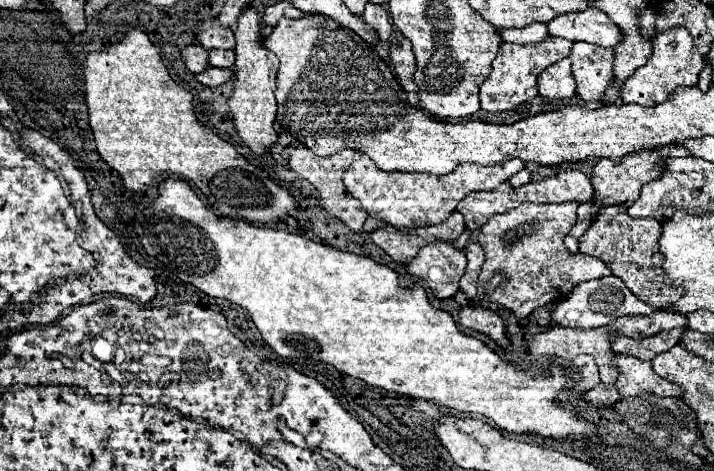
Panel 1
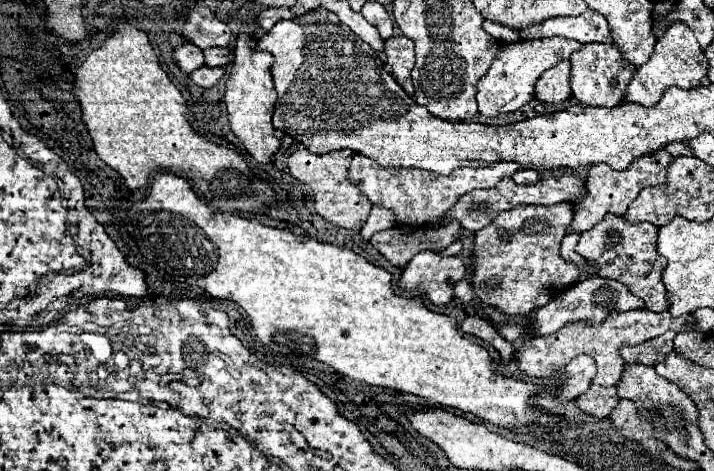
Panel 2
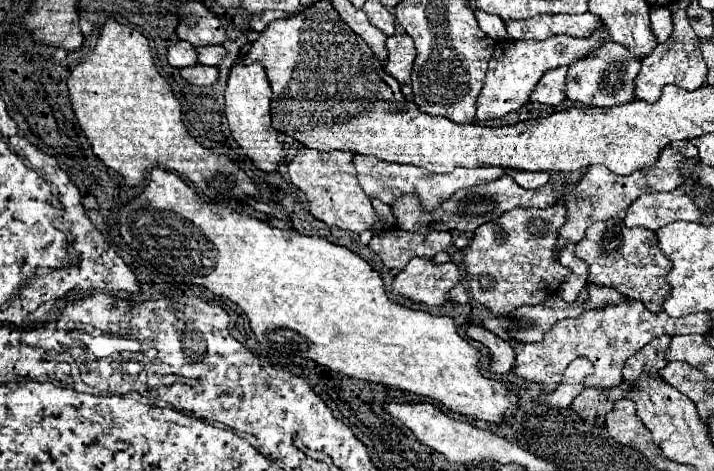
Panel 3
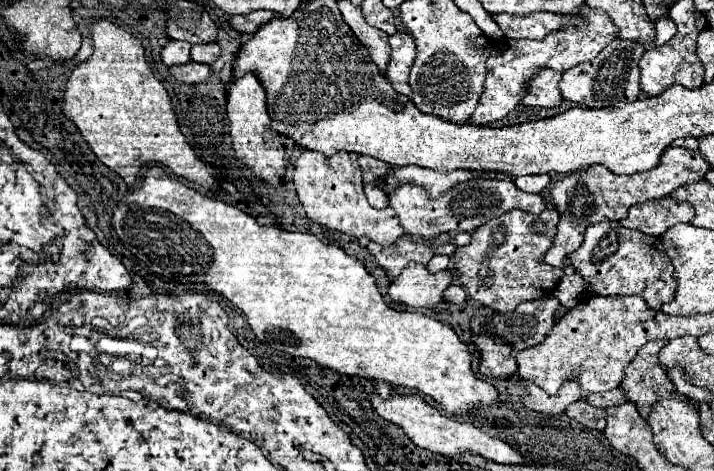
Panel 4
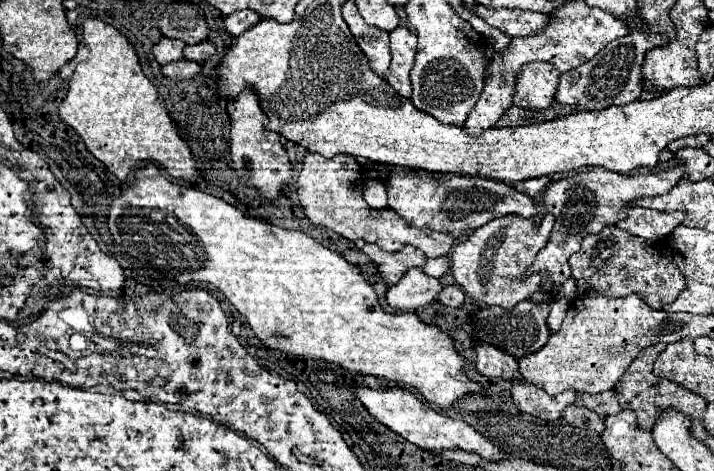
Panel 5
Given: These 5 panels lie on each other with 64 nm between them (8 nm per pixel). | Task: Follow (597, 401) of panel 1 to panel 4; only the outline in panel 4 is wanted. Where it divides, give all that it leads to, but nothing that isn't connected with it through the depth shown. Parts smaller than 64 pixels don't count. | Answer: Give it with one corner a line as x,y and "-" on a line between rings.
584,398
576,400
574,404
570,404
566,408
566,416
576,420
578,424
582,424
586,428
592,428
592,430
604,430
606,428
606,420
604,420
606,410
590,406

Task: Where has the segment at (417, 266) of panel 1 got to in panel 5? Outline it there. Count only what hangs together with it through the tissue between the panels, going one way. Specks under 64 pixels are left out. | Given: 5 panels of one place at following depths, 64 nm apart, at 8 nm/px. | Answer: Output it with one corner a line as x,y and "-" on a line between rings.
412,268
396,286
390,286
386,292
386,302
394,310
416,310
436,300
442,290
440,282
422,268

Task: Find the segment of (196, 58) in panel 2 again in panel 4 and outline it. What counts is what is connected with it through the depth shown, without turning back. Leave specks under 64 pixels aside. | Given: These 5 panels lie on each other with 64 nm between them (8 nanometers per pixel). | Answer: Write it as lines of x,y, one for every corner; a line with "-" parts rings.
170,40
162,50
160,50
160,58
166,66
174,66
174,64
184,64
190,60
188,56
190,52
190,44
188,42
178,42
178,40

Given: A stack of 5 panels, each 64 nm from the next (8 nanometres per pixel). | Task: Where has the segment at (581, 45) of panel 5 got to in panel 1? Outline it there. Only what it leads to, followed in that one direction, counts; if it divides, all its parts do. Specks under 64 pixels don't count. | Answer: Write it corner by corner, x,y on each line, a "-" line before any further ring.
546,38
544,42
538,44
502,44
498,56
492,62
490,76
478,88
482,110
506,112
538,96
538,88
536,88
538,74
546,70
550,64
566,58
572,50
572,44
574,44
572,40
564,40
564,38

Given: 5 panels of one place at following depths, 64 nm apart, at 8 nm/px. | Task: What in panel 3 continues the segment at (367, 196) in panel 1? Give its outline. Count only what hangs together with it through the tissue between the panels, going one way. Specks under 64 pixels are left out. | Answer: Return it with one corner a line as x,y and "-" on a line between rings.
356,156
354,158
354,166
358,170
358,180
364,188
364,192
370,198
380,198
386,204
392,204
394,200
398,200
400,196
404,196
406,192
416,192
422,206
432,210
436,206
440,206
444,200
448,200
456,190
460,188
472,188
478,184
488,184
498,180
500,176
504,176
506,172
514,174
512,170
506,168
498,168
498,166
482,166
482,168
454,168
450,174
432,174
426,168
420,166
400,166
400,164
390,164
384,160
376,160
374,156

